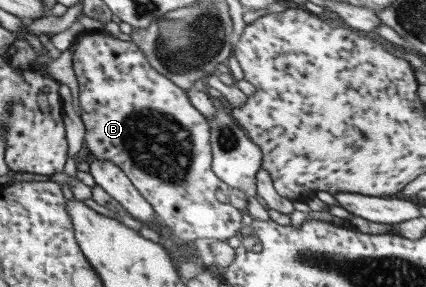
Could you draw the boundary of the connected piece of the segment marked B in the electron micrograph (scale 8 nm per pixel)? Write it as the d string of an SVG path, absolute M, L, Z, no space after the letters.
M85 32L85 36L77 38L77 43L72 45L73 50L71 54L71 62L73 68L73 74L75 74L75 80L77 80L77 90L79 90L79 117L84 125L84 147L83 155L86 157L92 157L94 159L103 159L103 161L111 161L121 169L127 176L127 179L131 181L133 187L149 202L151 209L155 212L158 219L164 224L167 229L167 234L171 238L178 238L182 241L195 241L197 239L216 239L226 240L233 235L241 235L244 232L241 226L242 211L232 207L229 203L221 203L215 198L215 191L223 193L230 193L230 189L219 179L216 175L213 175L211 171L211 146L209 146L209 125L208 121L203 118L200 113L189 103L187 94L176 84L171 83L164 75L159 75L149 63L139 47L135 43L130 41L121 41L115 39L104 32Z

